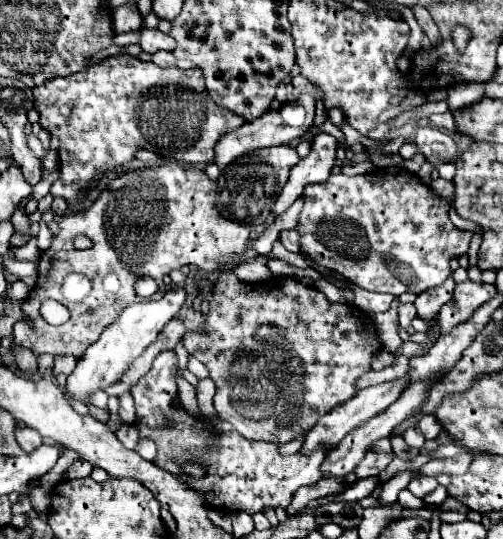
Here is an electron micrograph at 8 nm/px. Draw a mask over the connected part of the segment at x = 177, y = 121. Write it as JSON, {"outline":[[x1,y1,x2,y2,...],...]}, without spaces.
{"outline":[[127,55,127,59,105,59,99,65,83,69,77,75,49,79,43,85,33,89,33,105,39,109,41,119,39,125,47,127,53,137,61,141,59,147,59,169,61,177,53,183,51,193,67,199,69,207,77,207,77,191,83,187,83,179,95,177,99,171,105,173,109,167,115,167,117,161,135,159,137,149,149,149,163,155,167,161,185,163,191,167,203,167,213,161,217,141,241,127,245,123,243,117,235,115,229,109,217,107,207,93,203,83,201,69,161,69,153,63,141,63,135,57]]}

